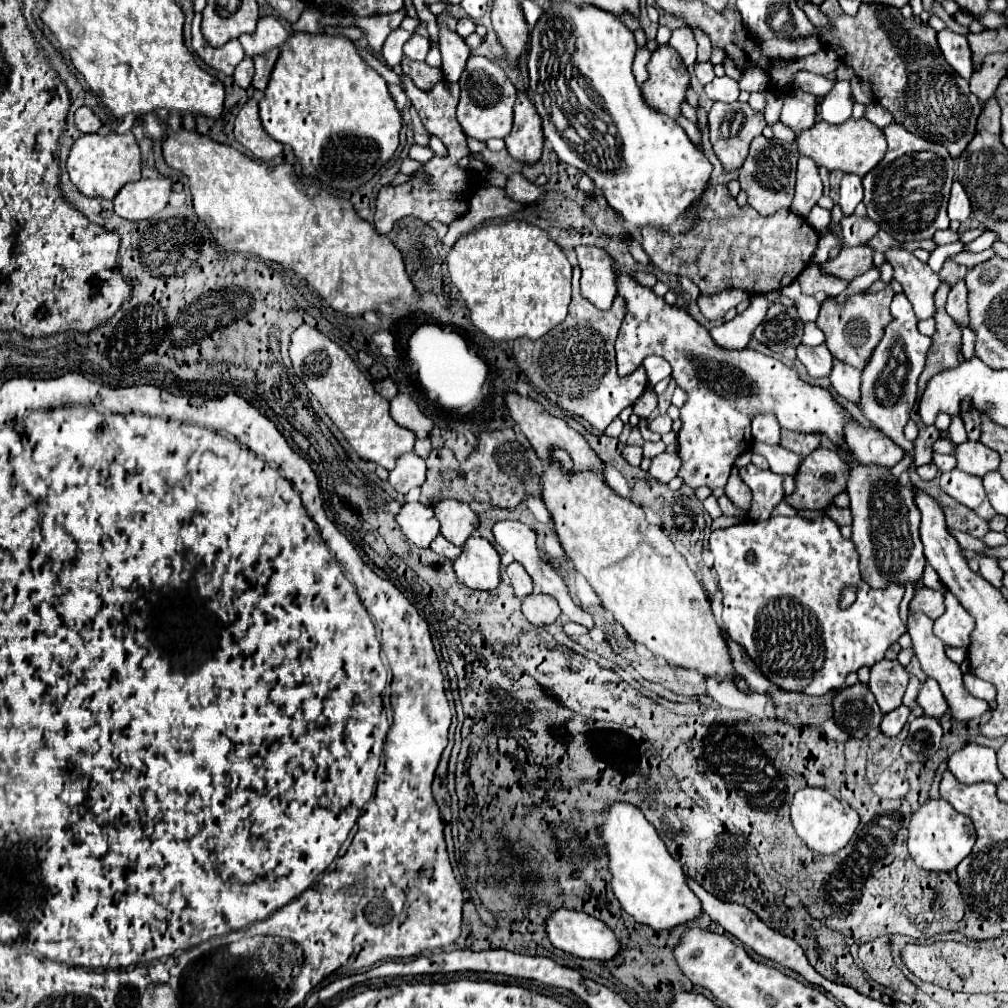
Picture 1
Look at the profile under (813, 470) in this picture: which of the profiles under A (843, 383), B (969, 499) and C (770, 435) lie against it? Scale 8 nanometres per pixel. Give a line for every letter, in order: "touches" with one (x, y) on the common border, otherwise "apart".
A: apart
B: apart
C: apart

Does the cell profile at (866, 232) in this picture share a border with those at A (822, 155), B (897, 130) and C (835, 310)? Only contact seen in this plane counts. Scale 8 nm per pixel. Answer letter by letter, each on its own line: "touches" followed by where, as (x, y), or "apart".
A: apart
B: touches (874, 222)
C: apart

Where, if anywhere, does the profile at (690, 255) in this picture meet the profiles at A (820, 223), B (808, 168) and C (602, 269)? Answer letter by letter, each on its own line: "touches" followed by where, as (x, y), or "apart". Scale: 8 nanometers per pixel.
A: touches (811, 226)
B: touches (797, 214)
C: apart

